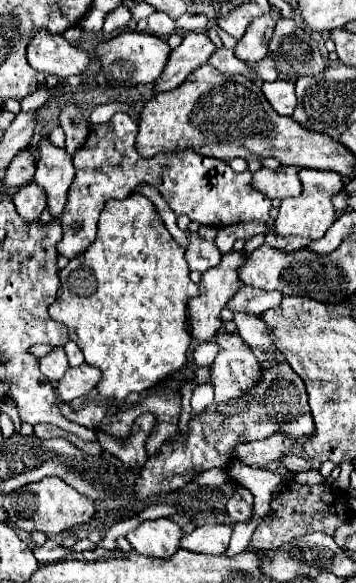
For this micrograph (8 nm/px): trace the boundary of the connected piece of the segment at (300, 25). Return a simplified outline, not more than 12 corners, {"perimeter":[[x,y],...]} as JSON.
{"perimeter":[[280,16],[268,42],[280,78],[326,70],[316,34]]}

